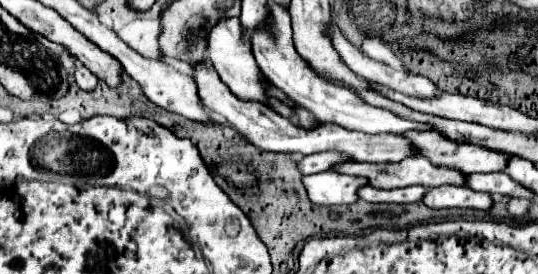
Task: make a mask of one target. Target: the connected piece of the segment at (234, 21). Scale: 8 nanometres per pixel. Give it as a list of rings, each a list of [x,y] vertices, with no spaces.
[[[221,18],[217,24],[213,26],[207,26],[205,28],[207,32],[207,56],[211,58],[219,78],[223,80],[223,84],[235,92],[235,96],[243,98],[243,100],[259,100],[271,108],[275,108],[281,116],[285,118],[297,118],[297,124],[301,124],[303,128],[309,128],[309,126],[315,126],[317,120],[311,120],[311,114],[305,110],[305,108],[289,108],[285,104],[279,104],[277,100],[267,100],[265,94],[263,94],[263,82],[261,82],[261,72],[259,72],[259,66],[255,64],[255,58],[253,58],[253,52],[251,52],[251,40],[249,40],[249,34],[241,34],[241,22],[239,18]]]

